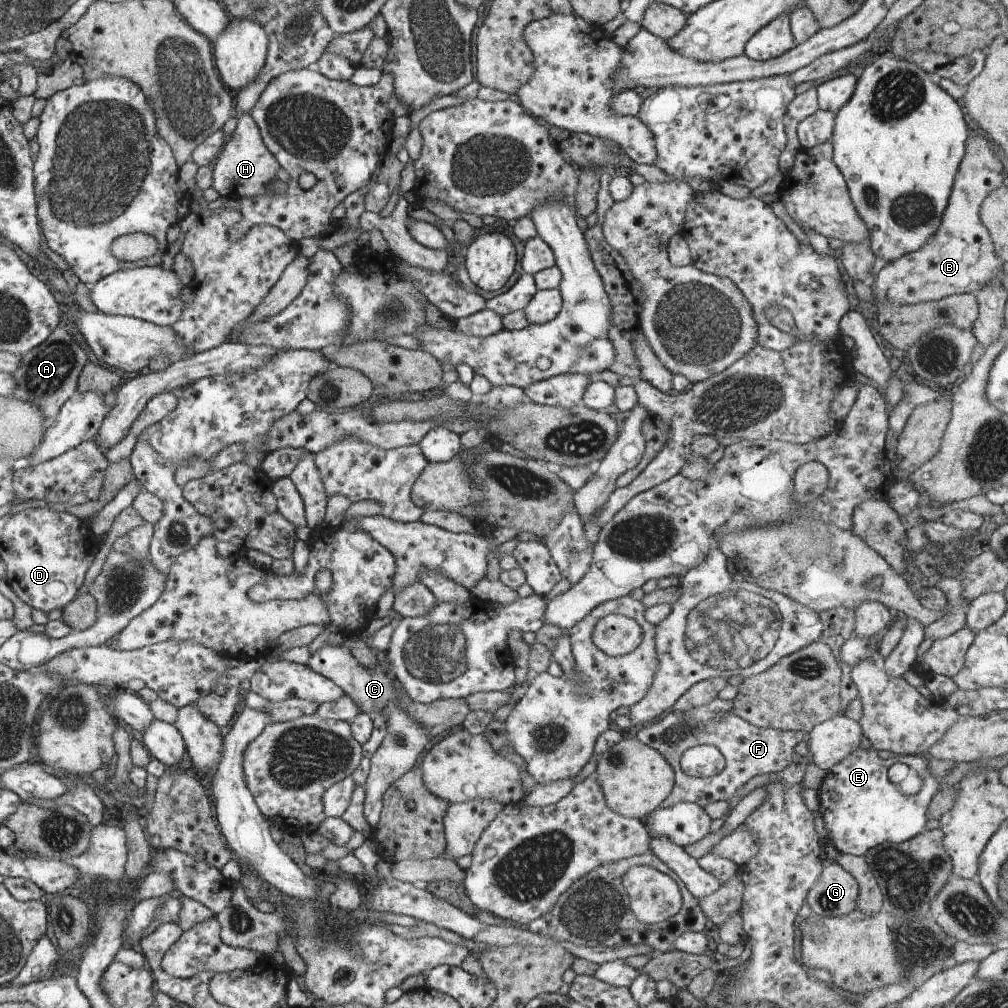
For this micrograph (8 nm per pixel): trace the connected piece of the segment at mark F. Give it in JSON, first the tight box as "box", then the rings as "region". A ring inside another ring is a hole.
{"box":[636,697,804,809],"region":[[[716,697],[707,705],[694,707],[686,710],[686,712],[671,710],[662,720],[656,719],[656,722],[644,726],[642,730],[637,732],[636,737],[641,743],[651,746],[654,750],[660,752],[673,768],[675,774],[674,788],[668,795],[668,798],[659,806],[660,809],[665,809],[681,802],[696,803],[701,807],[705,807],[716,801],[729,802],[730,798],[732,798],[748,780],[752,780],[757,774],[758,776],[762,776],[762,774],[770,774],[771,772],[784,770],[784,768],[792,762],[792,758],[794,758],[794,746],[804,738],[804,733],[802,731],[783,731],[780,729],[754,726],[744,719],[741,719],[740,716],[733,712],[733,700],[725,700]],[[698,745],[714,745],[718,748],[725,758],[725,765],[722,772],[719,772],[716,776],[708,776],[708,778],[702,779],[700,777],[691,777],[682,770],[682,755],[688,749],[697,747]]]}

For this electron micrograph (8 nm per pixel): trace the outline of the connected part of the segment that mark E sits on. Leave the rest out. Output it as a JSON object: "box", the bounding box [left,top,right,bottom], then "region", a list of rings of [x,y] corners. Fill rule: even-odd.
{"box":[818,747,940,857],"region":[[[858,747],[827,771],[821,786],[818,788],[820,815],[825,822],[828,838],[832,841],[834,847],[840,853],[864,857],[871,848],[884,843],[898,844],[920,834],[928,821],[926,814],[930,801],[938,792],[940,783],[940,779],[932,777],[932,773],[927,767],[928,763],[927,755],[894,755],[894,758],[882,759],[878,756],[878,751],[874,747],[868,749]],[[898,762],[906,764],[908,768],[918,772],[918,776],[922,778],[922,788],[916,794],[903,794],[899,785],[890,782],[888,770],[890,770],[890,766],[894,766]]]}

